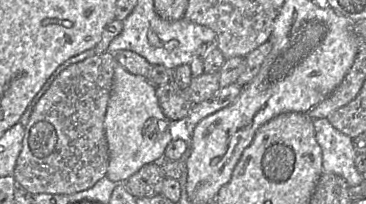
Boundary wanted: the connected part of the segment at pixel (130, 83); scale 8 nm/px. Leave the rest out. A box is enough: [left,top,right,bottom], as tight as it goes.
[104,63,173,184]

